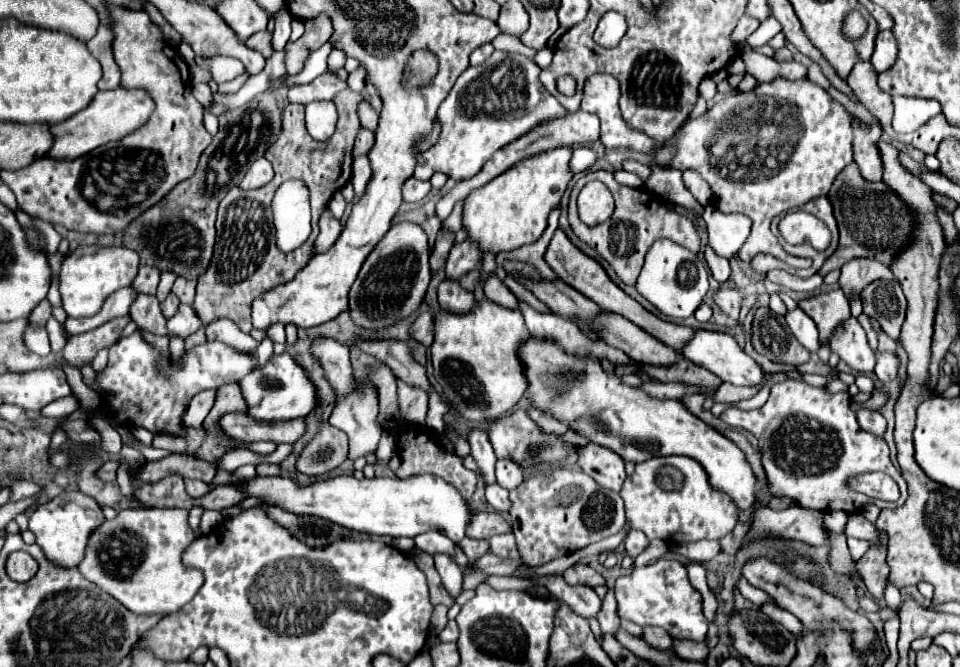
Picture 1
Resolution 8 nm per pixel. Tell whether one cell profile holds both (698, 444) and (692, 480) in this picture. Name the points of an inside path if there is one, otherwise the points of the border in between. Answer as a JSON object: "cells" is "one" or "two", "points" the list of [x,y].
{"cells":"two","points":[[656,457],[685,455],[696,460],[707,473],[708,483],[711,485],[712,491],[722,492],[728,498]]}

